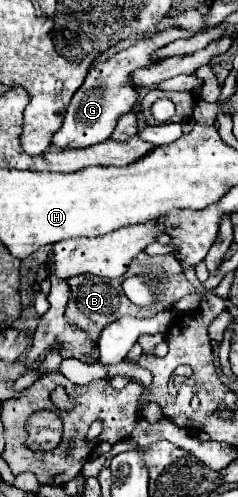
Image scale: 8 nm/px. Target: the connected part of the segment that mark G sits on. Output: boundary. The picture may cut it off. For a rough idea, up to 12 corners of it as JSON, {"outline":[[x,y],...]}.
{"outline":[[170,26],[94,64],[52,144],[86,148],[112,136],[138,102],[132,74],[196,32]]}

